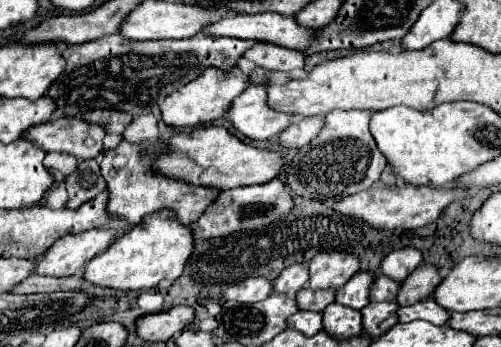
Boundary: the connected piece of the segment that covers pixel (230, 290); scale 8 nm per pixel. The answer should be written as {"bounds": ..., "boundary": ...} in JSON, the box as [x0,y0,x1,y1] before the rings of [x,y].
{"bounds":[223,277,273,303],"boundary":[[[249,277],[241,283],[229,285],[223,295],[225,299],[233,299],[241,303],[257,303],[269,297],[271,291],[273,291],[273,281],[269,281],[267,277]]]}

